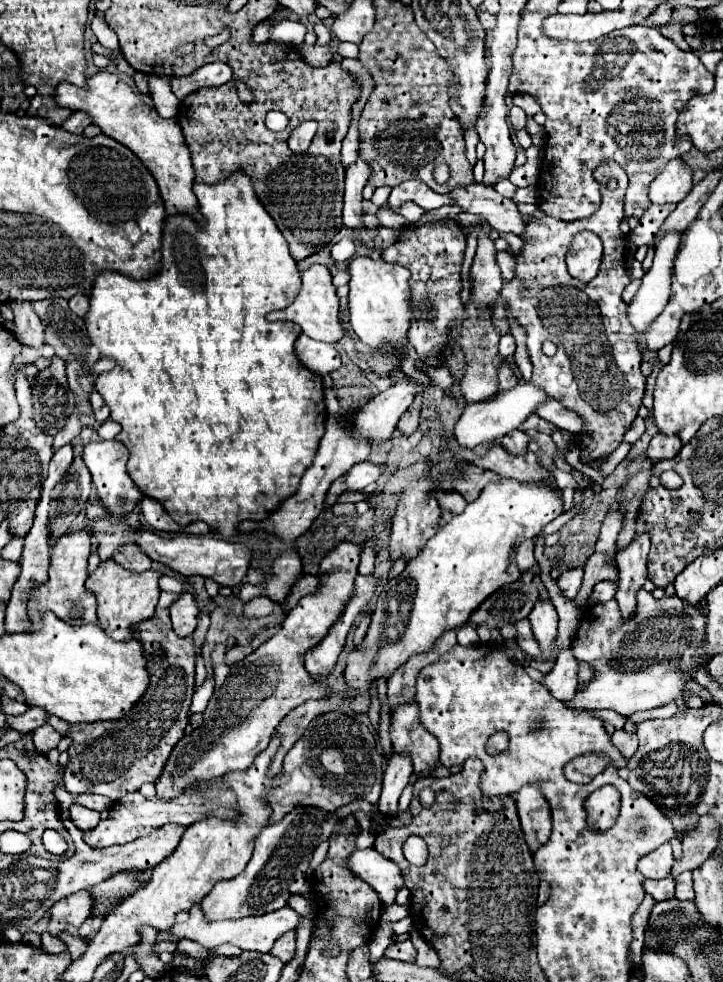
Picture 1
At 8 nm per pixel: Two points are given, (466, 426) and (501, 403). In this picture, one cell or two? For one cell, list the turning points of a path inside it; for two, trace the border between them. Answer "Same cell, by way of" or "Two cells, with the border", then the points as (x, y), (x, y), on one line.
Same cell, by way of (483, 413)

